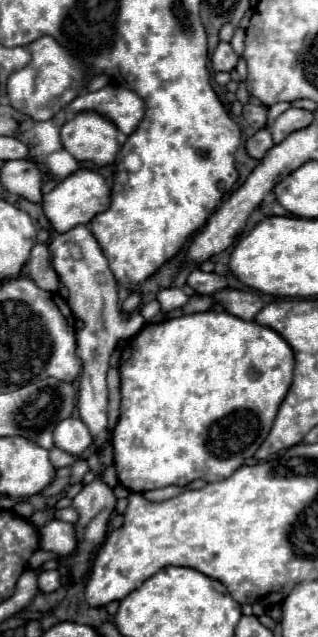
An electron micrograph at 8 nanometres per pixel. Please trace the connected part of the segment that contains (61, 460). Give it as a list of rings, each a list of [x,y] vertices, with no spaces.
[[[50,450],[50,462],[56,466],[56,468],[62,468],[62,466],[72,466],[76,462],[76,458],[72,454],[66,454],[64,450]]]

